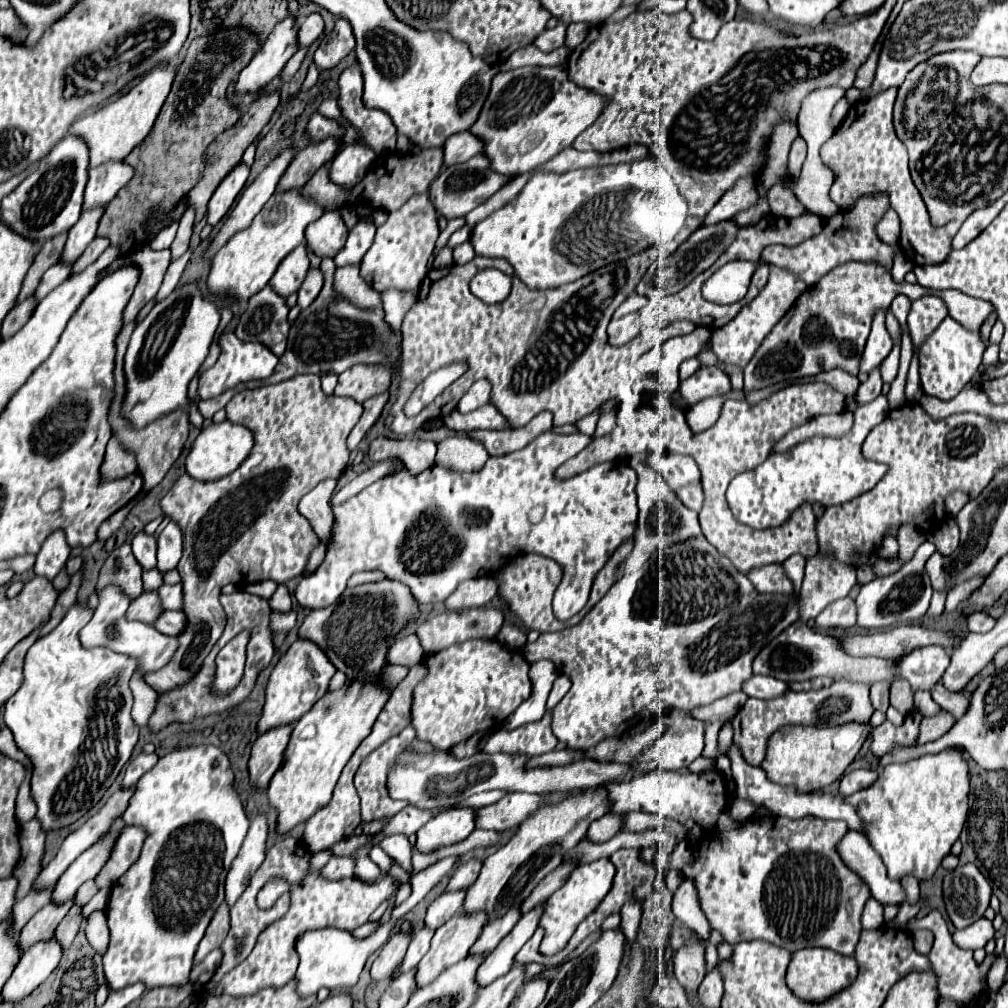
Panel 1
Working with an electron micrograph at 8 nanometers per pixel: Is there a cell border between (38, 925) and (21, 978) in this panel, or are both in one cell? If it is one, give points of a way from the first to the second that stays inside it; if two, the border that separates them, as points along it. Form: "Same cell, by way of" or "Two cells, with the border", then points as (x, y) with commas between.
Two cells, with the border (22, 951), (25, 951), (26, 947), (33, 946), (34, 943), (40, 942), (44, 939), (49, 939), (50, 937), (53, 937), (55, 935)

